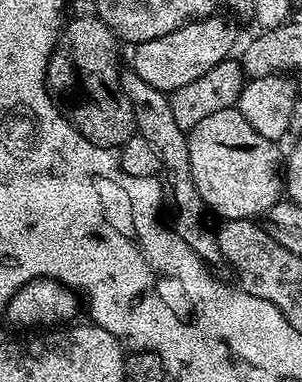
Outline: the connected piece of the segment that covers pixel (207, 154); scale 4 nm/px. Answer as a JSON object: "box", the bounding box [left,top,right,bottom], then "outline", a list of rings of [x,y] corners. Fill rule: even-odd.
{"box":[188,107,283,221],"outline":[[[234,107],[215,111],[215,115],[207,115],[194,129],[188,130],[189,162],[191,163],[191,179],[203,199],[206,210],[218,213],[218,218],[226,221],[235,219],[260,218],[283,197],[283,153],[280,153],[278,142],[263,139],[247,119]]]}

